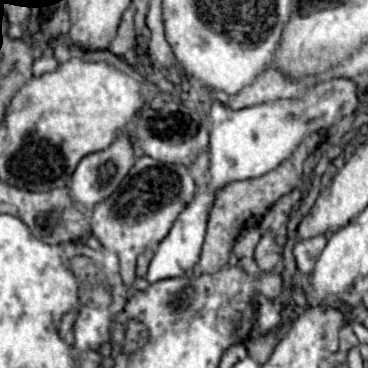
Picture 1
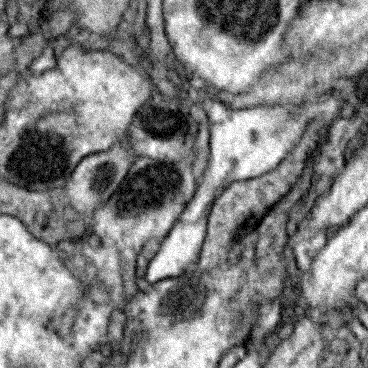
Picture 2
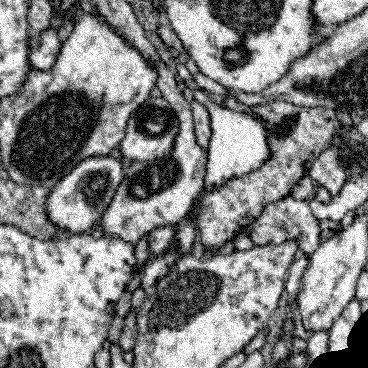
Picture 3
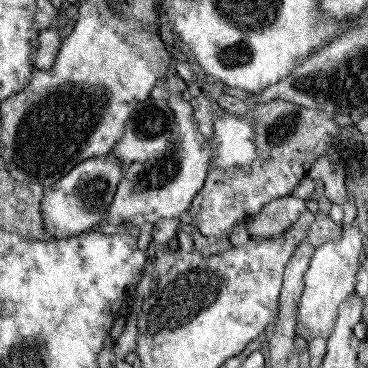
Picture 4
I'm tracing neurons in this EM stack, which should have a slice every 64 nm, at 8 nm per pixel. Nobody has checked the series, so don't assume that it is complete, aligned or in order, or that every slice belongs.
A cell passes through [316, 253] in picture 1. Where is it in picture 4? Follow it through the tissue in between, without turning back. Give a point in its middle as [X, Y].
[278, 217]

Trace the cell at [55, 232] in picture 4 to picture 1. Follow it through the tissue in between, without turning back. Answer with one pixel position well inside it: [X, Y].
[100, 172]

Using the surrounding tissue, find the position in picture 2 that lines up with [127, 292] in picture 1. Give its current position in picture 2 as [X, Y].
[127, 292]

